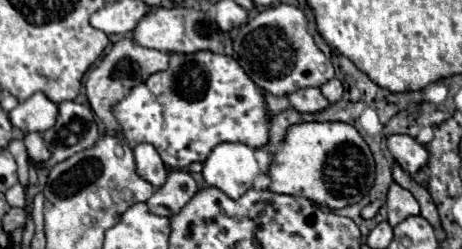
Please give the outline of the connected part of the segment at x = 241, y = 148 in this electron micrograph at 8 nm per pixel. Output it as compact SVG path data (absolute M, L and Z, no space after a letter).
M240 142L224 144L218 144L212 152L210 152L210 158L204 162L204 180L210 184L210 186L216 186L220 188L226 196L230 198L240 198L246 190L252 188L254 184L254 178L259 174L267 174L271 164L271 157L269 153L262 148L250 148L246 144Z

